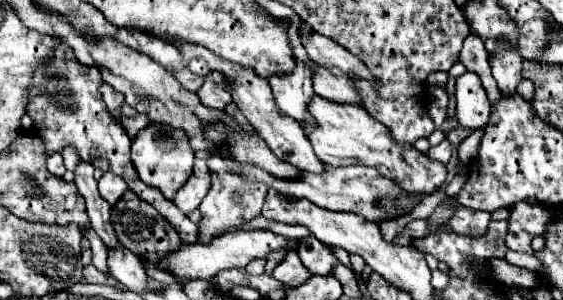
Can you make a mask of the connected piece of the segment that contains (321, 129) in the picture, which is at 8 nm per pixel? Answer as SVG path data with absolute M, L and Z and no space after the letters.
M314 97L310 101L310 113L316 119L316 129L306 129L306 137L310 139L316 157L328 165L366 165L378 169L382 177L390 177L390 181L402 185L406 193L432 194L443 184L447 177L444 163L430 161L424 153L418 153L412 145L396 143L380 121L368 115L360 105L338 105L330 103L322 97Z

